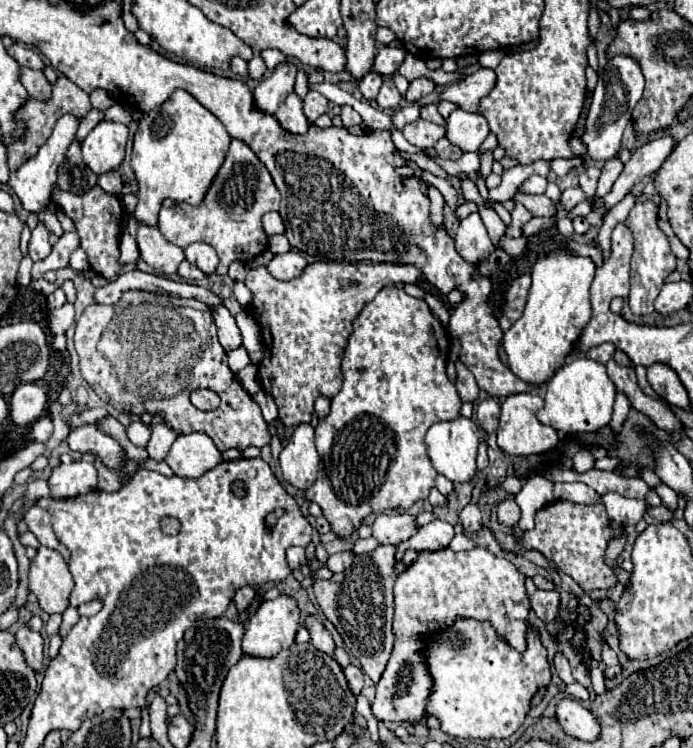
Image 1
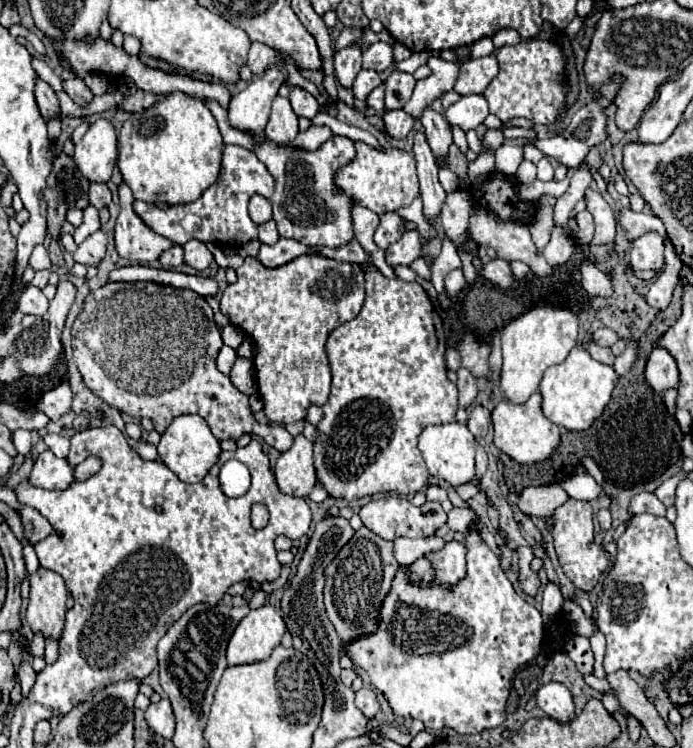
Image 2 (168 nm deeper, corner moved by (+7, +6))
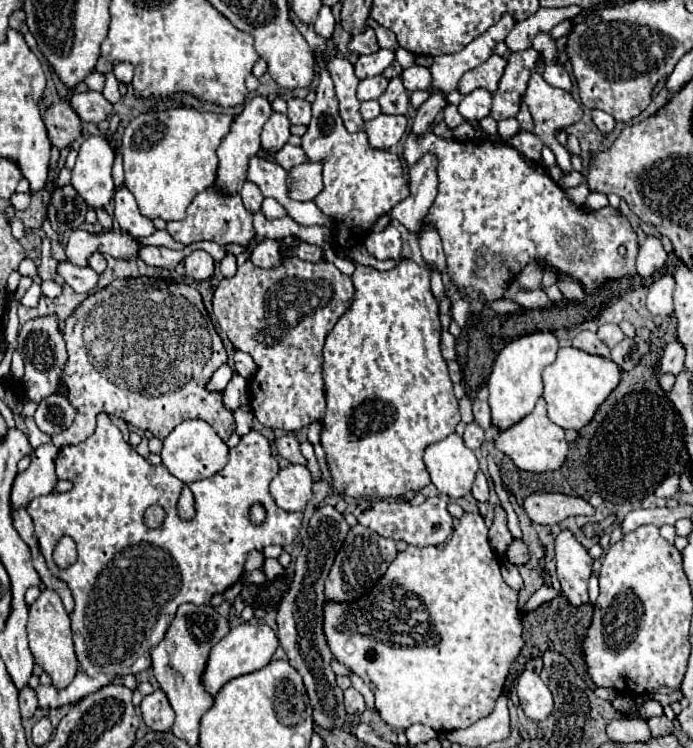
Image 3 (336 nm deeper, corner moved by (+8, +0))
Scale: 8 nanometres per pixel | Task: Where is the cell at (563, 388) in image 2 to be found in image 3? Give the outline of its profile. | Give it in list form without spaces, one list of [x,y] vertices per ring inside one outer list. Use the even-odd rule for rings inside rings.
[[[566,347],[558,351],[556,361],[544,369],[544,399],[548,405],[548,417],[562,429],[580,431],[586,427],[596,409],[604,403],[604,399],[616,389],[620,381],[620,371],[614,361],[604,361],[602,357],[592,357],[574,347]]]

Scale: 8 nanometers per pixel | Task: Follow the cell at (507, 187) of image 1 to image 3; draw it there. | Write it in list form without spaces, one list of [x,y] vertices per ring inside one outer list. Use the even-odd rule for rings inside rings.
[[[516,133],[506,141],[510,147],[514,147],[524,159],[528,161],[540,161],[542,153],[542,141],[534,133]]]

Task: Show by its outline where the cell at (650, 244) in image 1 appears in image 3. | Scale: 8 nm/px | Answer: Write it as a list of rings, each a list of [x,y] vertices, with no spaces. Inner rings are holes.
[[[648,235],[646,241],[638,249],[638,257],[636,257],[638,275],[640,277],[650,277],[654,271],[662,269],[664,263],[666,263],[666,251],[664,251],[660,239]]]

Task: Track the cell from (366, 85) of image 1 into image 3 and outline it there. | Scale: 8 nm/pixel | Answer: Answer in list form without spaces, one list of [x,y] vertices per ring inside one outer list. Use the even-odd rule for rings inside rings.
[[[378,75],[378,77],[370,77],[370,79],[362,79],[358,85],[358,101],[370,101],[370,99],[378,99],[384,89],[386,89],[388,81]]]

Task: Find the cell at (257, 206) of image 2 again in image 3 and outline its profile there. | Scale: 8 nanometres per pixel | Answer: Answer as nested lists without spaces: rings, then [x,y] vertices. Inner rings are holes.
[[[244,183],[240,195],[242,195],[242,203],[244,203],[244,207],[246,207],[250,213],[258,213],[258,211],[262,209],[262,201],[264,201],[264,197],[262,197],[260,189],[258,189],[254,183]]]

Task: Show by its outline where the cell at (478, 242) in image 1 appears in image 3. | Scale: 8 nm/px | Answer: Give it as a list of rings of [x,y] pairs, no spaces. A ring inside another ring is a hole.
[[[464,297],[452,303],[452,317],[454,317],[454,321],[456,321],[460,327],[464,327],[464,325],[468,323],[470,311],[468,311],[468,301],[466,301]]]

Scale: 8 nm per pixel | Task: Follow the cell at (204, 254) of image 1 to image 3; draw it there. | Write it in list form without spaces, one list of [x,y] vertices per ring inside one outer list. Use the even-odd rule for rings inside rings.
[[[192,251],[186,259],[186,275],[200,281],[200,279],[208,279],[214,273],[214,261],[206,251]]]

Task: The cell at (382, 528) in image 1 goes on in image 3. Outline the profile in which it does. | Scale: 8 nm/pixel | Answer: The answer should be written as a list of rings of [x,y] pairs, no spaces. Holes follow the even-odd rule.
[[[430,497],[418,507],[412,507],[406,501],[396,501],[396,499],[378,499],[378,501],[366,499],[358,503],[354,515],[360,525],[372,529],[374,533],[394,541],[406,541],[408,545],[416,547],[442,545],[452,533],[452,515],[446,511],[446,499],[442,497]]]

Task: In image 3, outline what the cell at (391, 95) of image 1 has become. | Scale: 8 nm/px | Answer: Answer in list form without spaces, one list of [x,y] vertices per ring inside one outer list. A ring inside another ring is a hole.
[[[364,101],[360,105],[360,113],[364,117],[364,121],[370,121],[370,119],[376,119],[380,115],[380,105],[378,101]]]

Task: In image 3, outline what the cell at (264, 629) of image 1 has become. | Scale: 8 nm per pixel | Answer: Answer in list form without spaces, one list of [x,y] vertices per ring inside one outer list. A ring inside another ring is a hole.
[[[248,621],[248,623],[240,623],[238,627],[232,627],[232,631],[212,649],[208,657],[208,669],[204,671],[204,685],[208,693],[216,695],[222,689],[222,685],[228,683],[230,679],[266,667],[278,645],[280,643],[276,631],[266,621]]]

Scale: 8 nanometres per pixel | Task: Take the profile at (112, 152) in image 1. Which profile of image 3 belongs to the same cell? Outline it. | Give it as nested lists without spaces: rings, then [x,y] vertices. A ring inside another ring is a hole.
[[[88,137],[80,145],[80,153],[72,169],[72,185],[94,209],[108,209],[110,205],[110,199],[114,195],[112,165],[114,149],[106,137]]]

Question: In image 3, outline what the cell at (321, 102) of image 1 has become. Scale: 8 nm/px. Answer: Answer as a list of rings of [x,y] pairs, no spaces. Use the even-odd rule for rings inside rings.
[[[300,97],[288,99],[288,119],[292,125],[308,125],[310,123],[310,103]]]

